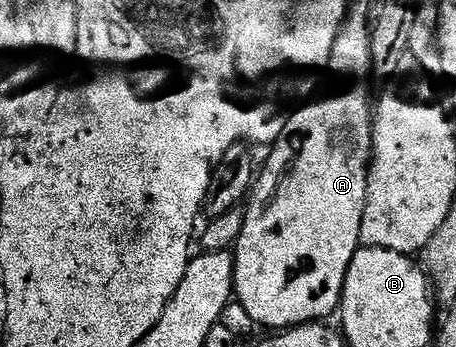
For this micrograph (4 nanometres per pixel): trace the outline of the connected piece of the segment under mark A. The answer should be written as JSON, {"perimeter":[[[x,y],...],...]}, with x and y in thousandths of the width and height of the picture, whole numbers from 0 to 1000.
{"perimeter":[[[761,256],[754,268],[726,268],[719,280],[700,280],[693,291],[675,288],[658,300],[632,334],[629,363],[621,386],[592,421],[594,444],[586,452],[586,478],[557,513],[555,542],[546,556],[533,617],[537,654],[529,654],[529,677],[513,712],[515,735],[515,839],[513,853],[546,908],[555,908],[561,939],[577,937],[586,954],[627,954],[651,937],[678,937],[706,928],[726,899],[746,888],[752,862],[752,818],[765,781],[765,758],[781,718],[789,715],[787,669],[796,640],[796,611],[805,594],[805,504],[818,461],[818,311],[814,280],[796,256]]]}

